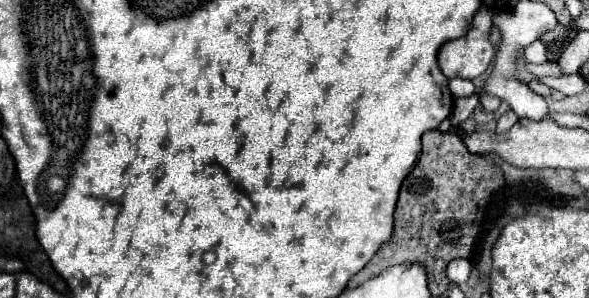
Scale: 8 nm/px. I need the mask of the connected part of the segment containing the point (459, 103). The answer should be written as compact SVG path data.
M471 95L471 97L467 97L467 99L455 99L453 111L451 111L451 115L449 115L451 125L457 127L459 123L463 123L463 121L473 113L473 109L477 107L477 103L479 103L479 97L477 97L477 95Z

